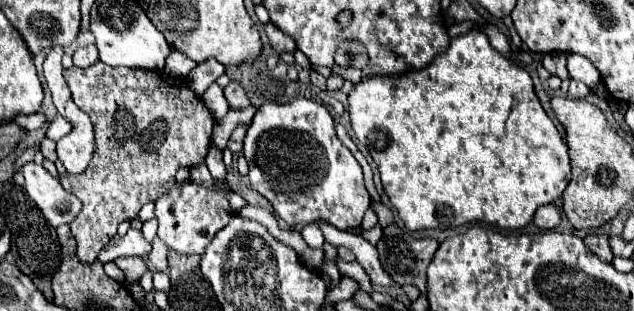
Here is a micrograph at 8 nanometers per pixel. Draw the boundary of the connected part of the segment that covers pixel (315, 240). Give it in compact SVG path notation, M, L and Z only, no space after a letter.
M305 225L305 227L301 229L301 235L303 235L305 243L307 243L311 249L321 249L323 243L325 243L321 231L319 231L317 227L313 227L313 225Z

